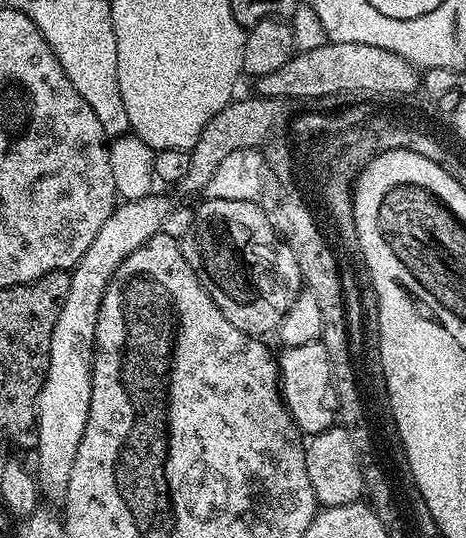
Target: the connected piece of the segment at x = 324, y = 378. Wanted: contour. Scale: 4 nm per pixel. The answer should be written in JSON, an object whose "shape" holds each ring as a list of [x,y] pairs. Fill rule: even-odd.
{"shape":[[[319,340],[312,344],[296,344],[285,347],[277,355],[278,377],[282,401],[290,419],[303,435],[319,434],[332,428],[339,421],[336,392],[332,390],[328,353]]]}

